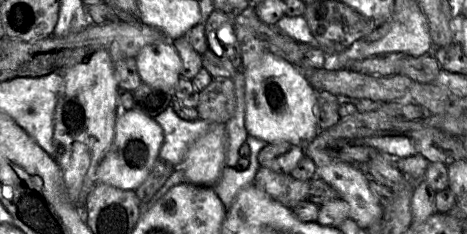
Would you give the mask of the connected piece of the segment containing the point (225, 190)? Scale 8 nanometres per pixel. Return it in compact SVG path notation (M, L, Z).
M248 135L246 143L251 149L250 164L246 170L238 170L235 167L226 165L216 183L212 186L224 206L228 210L236 198L238 192L254 183L256 172L260 167L258 155L268 142L255 136Z

